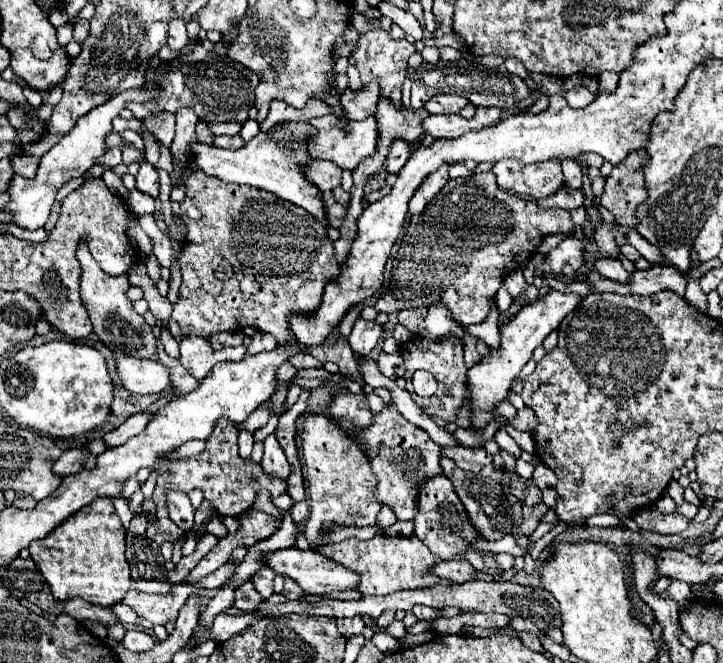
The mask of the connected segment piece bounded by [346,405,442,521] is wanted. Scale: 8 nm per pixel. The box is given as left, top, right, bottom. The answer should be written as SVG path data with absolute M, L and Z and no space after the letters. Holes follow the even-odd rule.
M384 405L378 415L372 417L372 425L364 427L364 431L346 431L346 435L360 447L364 457L368 459L372 473L378 479L376 499L380 505L386 505L394 511L398 521L408 521L416 517L416 491L424 479L442 473L440 467L440 447L432 443L426 431L408 423L394 405ZM368 447L368 451L364 451ZM414 473L418 477L414 477Z

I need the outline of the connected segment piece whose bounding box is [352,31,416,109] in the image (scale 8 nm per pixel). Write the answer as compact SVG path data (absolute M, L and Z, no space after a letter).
M370 31L360 35L360 41L352 53L354 61L356 61L356 69L360 71L362 83L368 85L372 79L380 81L380 97L382 99L390 99L390 103L396 109L404 109L402 101L400 101L400 87L406 79L406 65L408 65L408 57L416 51L416 47L412 43L408 43L406 39L402 41L394 41L390 39L390 35L386 31Z

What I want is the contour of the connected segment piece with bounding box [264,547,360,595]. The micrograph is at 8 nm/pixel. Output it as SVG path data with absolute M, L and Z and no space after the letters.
M290 547L290 549L280 549L274 553L268 553L264 563L274 569L278 575L288 575L292 577L308 595L326 595L326 593L336 593L336 591L348 591L348 589L356 589L358 587L358 575L352 569L340 567L340 563L332 563L332 559L324 559L324 555L320 555L318 551L300 551L298 547Z

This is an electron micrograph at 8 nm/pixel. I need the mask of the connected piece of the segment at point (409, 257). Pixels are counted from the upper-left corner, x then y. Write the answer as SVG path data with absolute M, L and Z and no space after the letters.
M492 171L450 179L442 187L440 195L436 195L420 215L414 215L410 219L410 225L400 241L398 253L390 261L390 281L384 293L376 299L374 309L382 313L398 313L408 307L426 307L428 303L442 303L450 309L452 317L460 325L482 323L494 305L496 291L502 287L506 275L514 271L514 265L516 269L526 267L544 237L552 233L572 233L572 229L574 223L570 219L570 211L542 209L536 201L522 201L520 197L508 191L500 191Z

